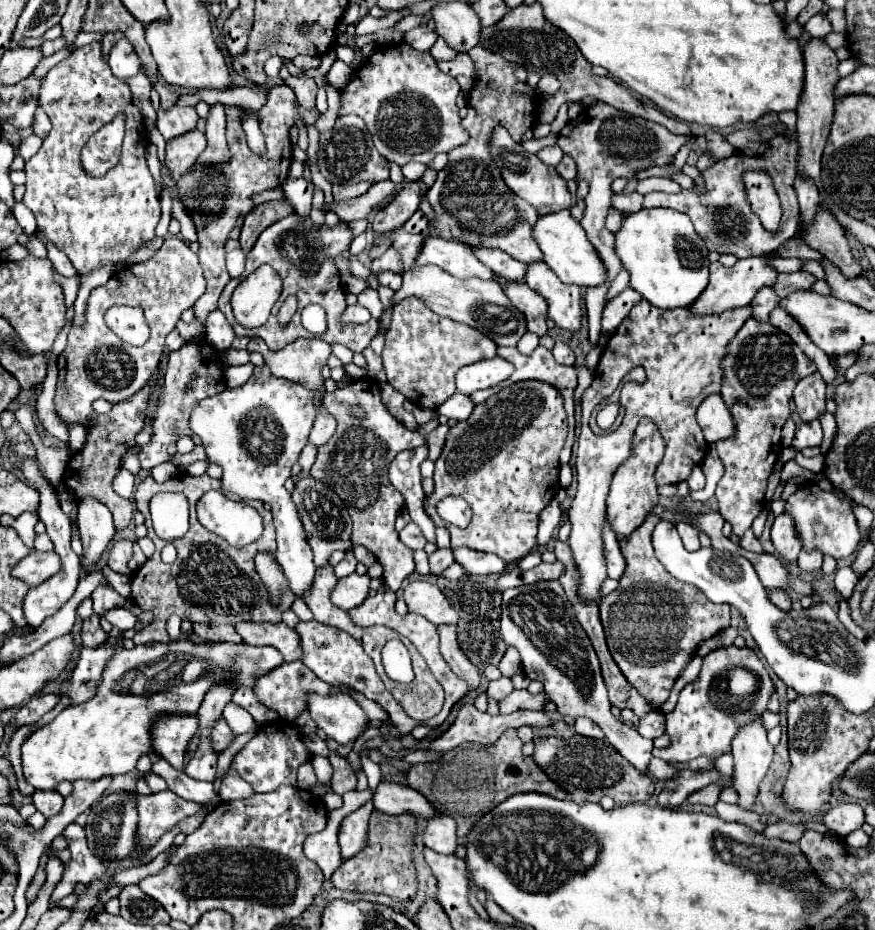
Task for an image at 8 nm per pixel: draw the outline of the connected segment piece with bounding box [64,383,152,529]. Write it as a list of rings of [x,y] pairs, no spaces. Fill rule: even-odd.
[[[148,383],[132,399],[114,405],[108,415],[96,415],[96,417],[92,417],[94,425],[88,429],[88,441],[74,455],[74,459],[70,461],[70,465],[68,465],[66,473],[64,473],[64,483],[74,493],[76,499],[92,495],[92,497],[100,499],[110,509],[110,513],[114,515],[116,529],[124,529],[130,523],[134,505],[130,505],[128,499],[124,499],[124,497],[120,497],[120,495],[114,493],[112,479],[114,479],[114,475],[120,469],[120,461],[122,461],[124,453],[130,451],[130,449],[138,449],[136,443],[134,443],[134,435],[142,429],[142,425],[144,425],[144,421],[148,417],[148,393],[150,393],[150,385],[152,383]]]

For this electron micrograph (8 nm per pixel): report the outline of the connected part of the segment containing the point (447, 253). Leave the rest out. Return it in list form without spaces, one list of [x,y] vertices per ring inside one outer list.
[[[426,237],[418,257],[414,259],[414,267],[422,265],[438,265],[454,277],[460,279],[492,279],[492,269],[482,265],[470,251],[466,243],[446,241],[440,237]]]

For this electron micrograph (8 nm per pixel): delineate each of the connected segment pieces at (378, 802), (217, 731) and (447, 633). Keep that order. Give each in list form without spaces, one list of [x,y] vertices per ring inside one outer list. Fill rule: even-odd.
[[[380,781],[380,785],[374,791],[372,803],[376,811],[382,811],[386,815],[400,815],[406,811],[412,811],[412,815],[420,815],[424,819],[436,815],[436,811],[424,795],[400,783]]]
[[[220,717],[220,719],[214,723],[214,729],[212,729],[212,745],[214,745],[216,753],[224,751],[232,739],[234,739],[232,729],[228,727],[226,719],[224,719],[224,717]]]
[[[440,625],[438,627],[440,635],[440,653],[450,665],[450,669],[464,679],[472,689],[480,687],[480,673],[478,669],[466,659],[466,655],[460,651],[458,641],[456,641],[456,627],[454,625]]]

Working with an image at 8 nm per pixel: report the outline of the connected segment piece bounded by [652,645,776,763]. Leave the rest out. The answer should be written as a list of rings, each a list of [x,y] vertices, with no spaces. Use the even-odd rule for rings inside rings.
[[[736,645],[714,649],[704,657],[698,679],[682,689],[674,711],[666,713],[666,733],[670,737],[670,745],[664,749],[654,748],[652,755],[664,761],[686,763],[696,757],[718,759],[720,755],[730,753],[730,743],[738,729],[764,715],[774,691],[774,683],[754,649]]]

